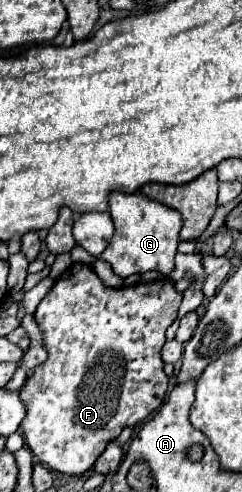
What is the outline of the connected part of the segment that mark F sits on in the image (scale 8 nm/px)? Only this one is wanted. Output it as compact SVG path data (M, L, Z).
M73 263L55 281L35 311L49 357L33 371L33 377L27 379L23 389L27 417L21 423L21 433L41 463L65 475L83 475L95 465L109 441L163 405L169 377L163 373L161 347L165 345L167 327L177 319L181 295L173 287L173 281L165 277L129 287L107 287L95 275L93 267L85 263Z

